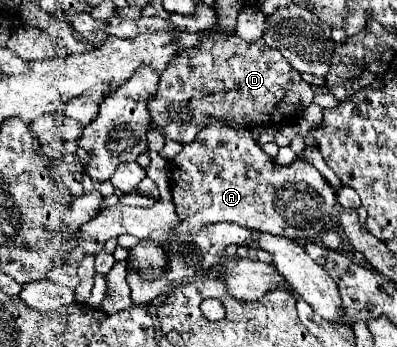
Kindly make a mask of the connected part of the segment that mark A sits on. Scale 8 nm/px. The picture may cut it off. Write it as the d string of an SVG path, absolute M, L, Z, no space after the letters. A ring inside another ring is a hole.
M211 120L195 136L193 142L183 144L181 152L173 158L171 164L171 194L175 202L175 212L181 220L177 234L199 232L205 224L215 222L235 222L251 230L269 232L275 236L285 236L289 240L315 240L323 232L323 224L329 222L337 206L337 190L331 188L317 168L303 160L295 160L291 166L277 166L271 158L257 146L251 138L251 132L233 122Z

